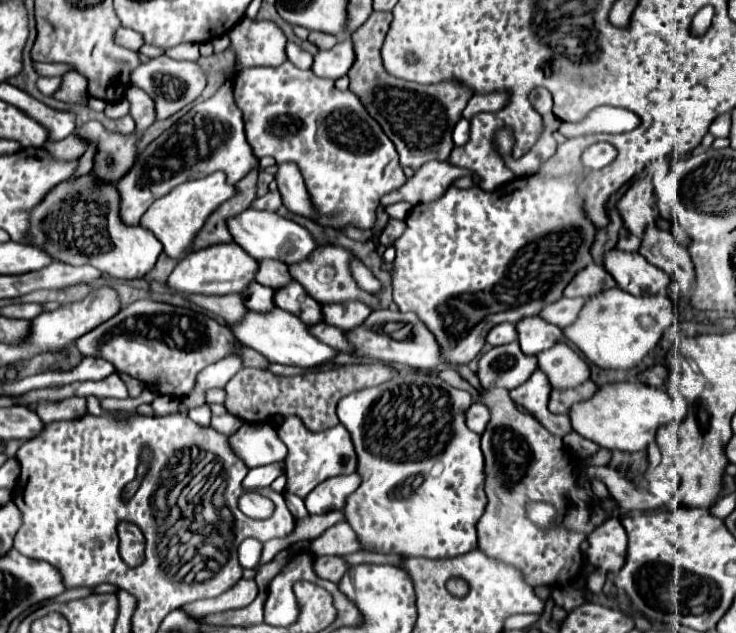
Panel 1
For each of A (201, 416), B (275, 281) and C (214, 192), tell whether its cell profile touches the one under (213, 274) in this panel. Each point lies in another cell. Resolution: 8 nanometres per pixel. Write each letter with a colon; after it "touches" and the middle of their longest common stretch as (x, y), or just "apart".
A: apart
B: touches (255, 271)
C: touches (183, 255)

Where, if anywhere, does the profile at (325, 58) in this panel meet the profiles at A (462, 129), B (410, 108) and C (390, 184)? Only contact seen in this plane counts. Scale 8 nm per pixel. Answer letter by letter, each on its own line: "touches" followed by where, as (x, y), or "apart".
A: apart
B: touches (354, 53)
C: touches (320, 76)

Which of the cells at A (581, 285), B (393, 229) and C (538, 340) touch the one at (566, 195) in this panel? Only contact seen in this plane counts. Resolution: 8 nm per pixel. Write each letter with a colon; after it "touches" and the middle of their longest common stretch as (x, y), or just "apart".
A: touches (573, 277)
B: touches (403, 231)
C: touches (525, 316)

